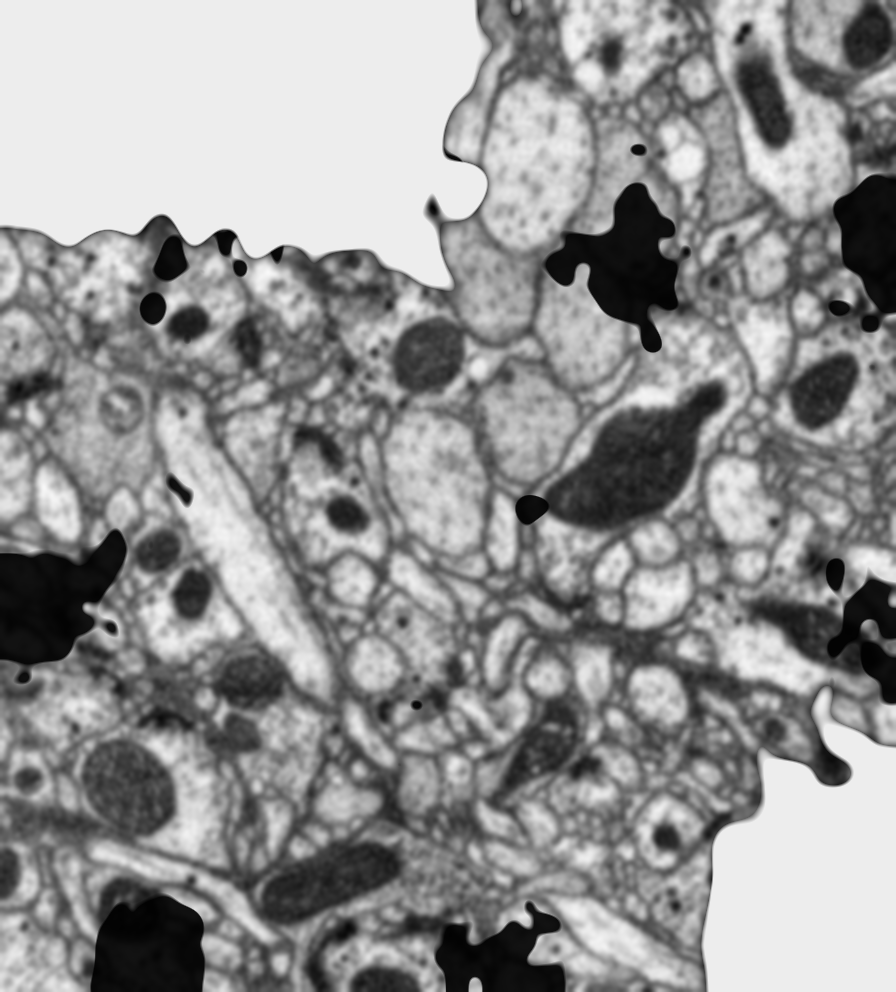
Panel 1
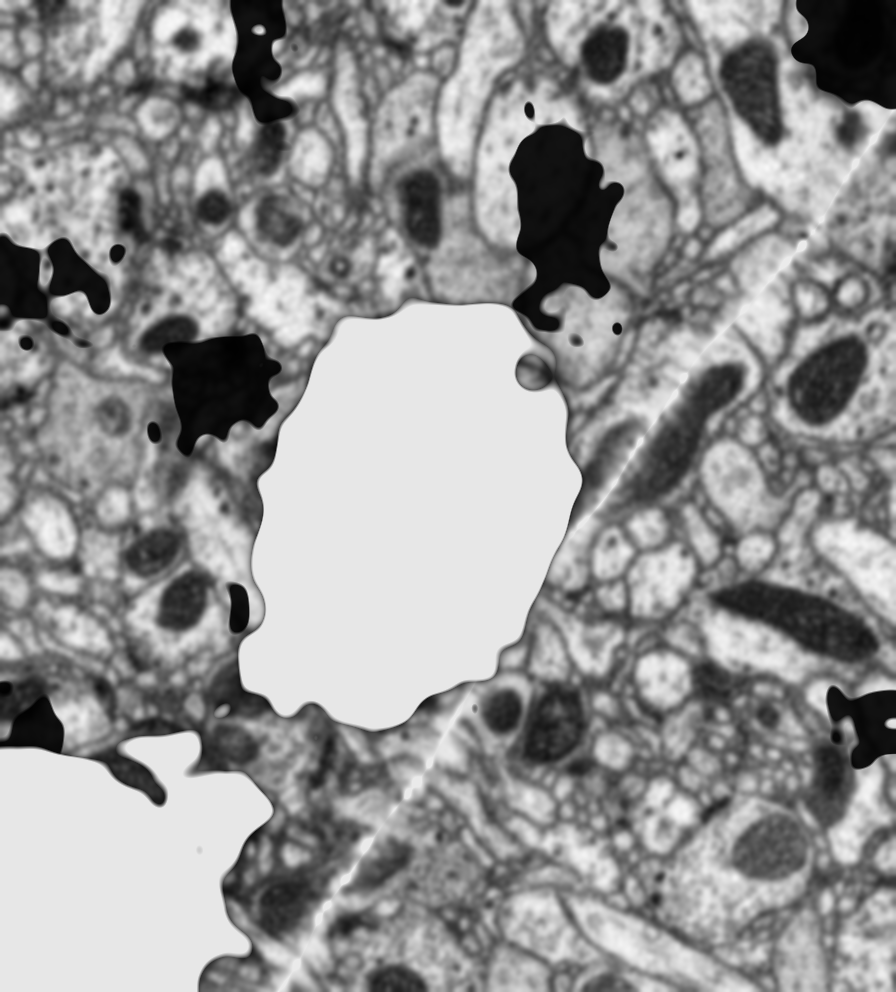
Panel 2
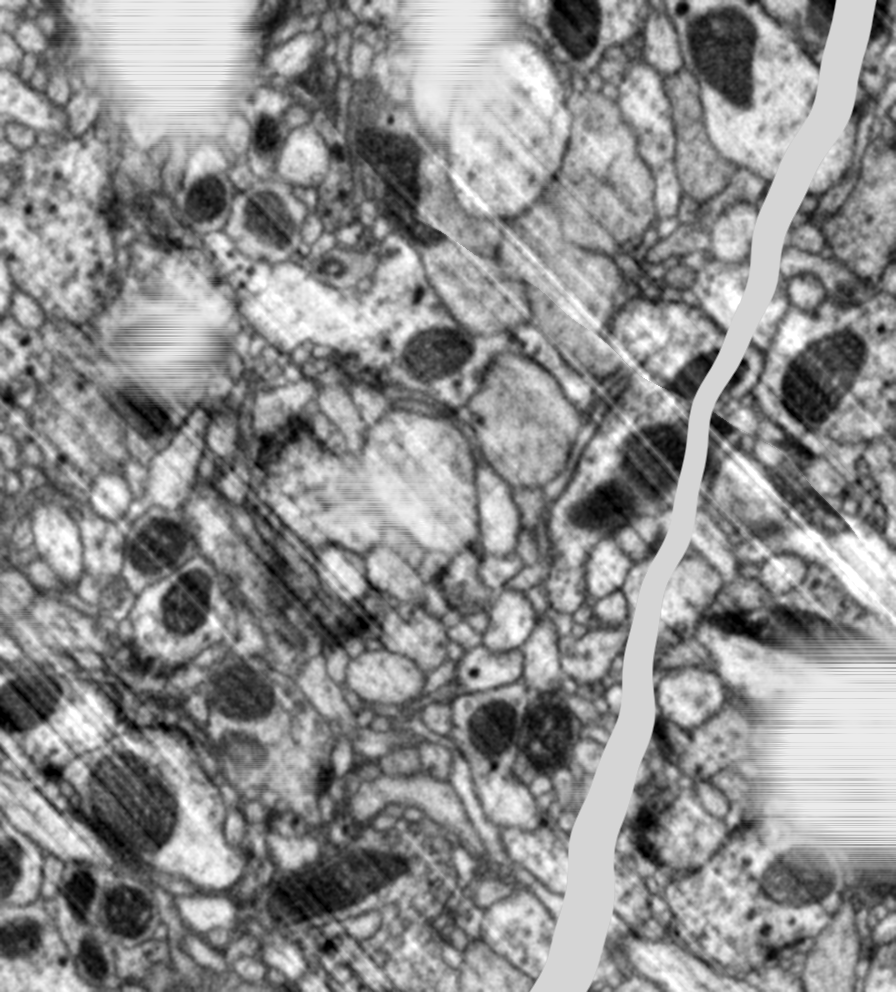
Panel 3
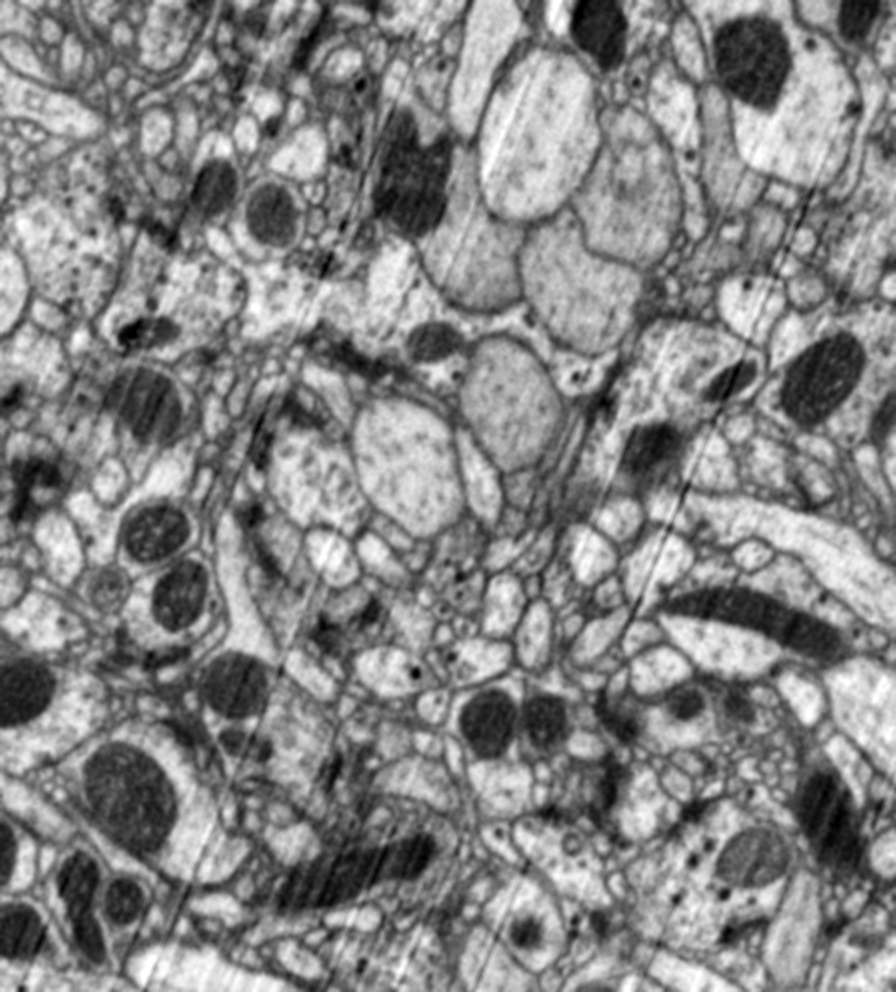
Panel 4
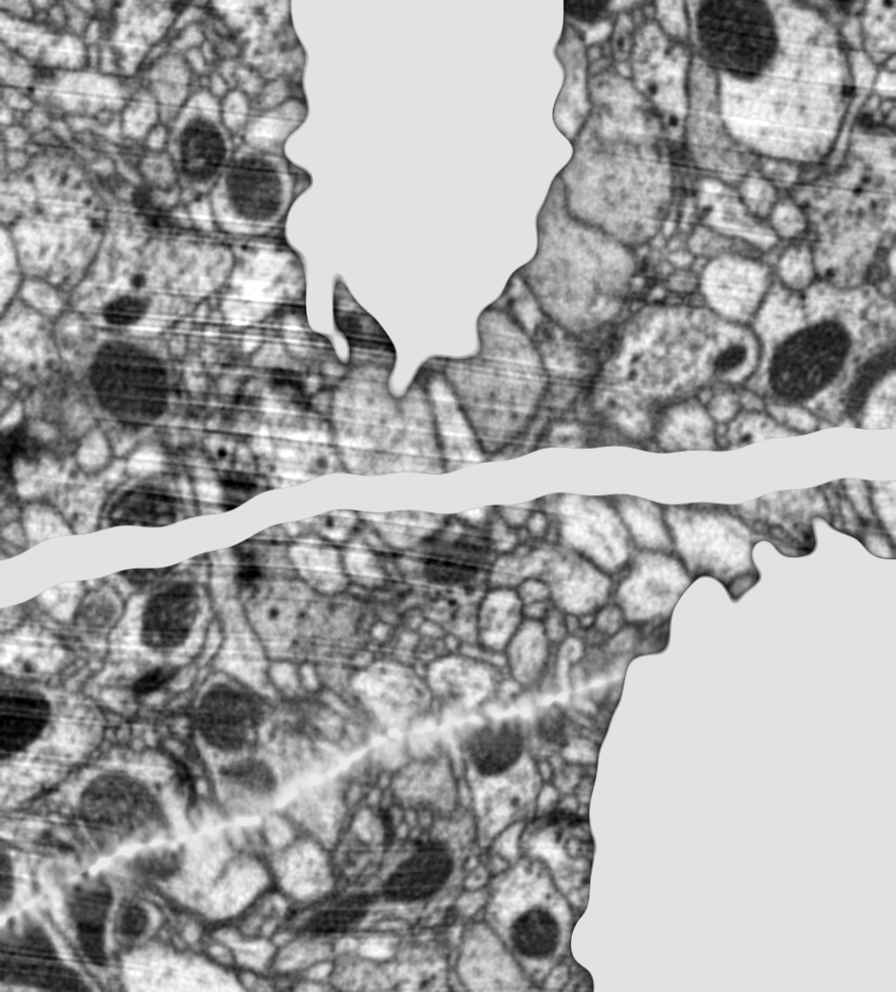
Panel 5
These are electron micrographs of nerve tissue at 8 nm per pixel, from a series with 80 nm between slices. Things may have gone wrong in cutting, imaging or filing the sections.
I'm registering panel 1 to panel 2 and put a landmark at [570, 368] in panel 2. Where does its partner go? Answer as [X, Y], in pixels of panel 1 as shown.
[575, 361]

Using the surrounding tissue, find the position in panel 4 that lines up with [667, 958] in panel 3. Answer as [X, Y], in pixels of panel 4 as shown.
[629, 939]

